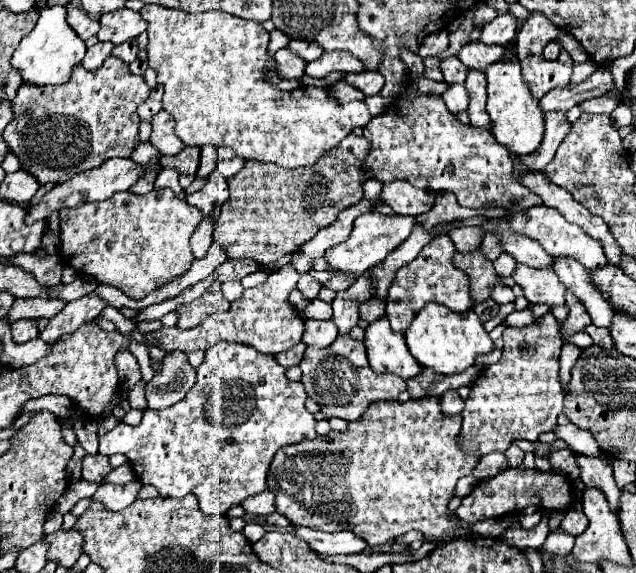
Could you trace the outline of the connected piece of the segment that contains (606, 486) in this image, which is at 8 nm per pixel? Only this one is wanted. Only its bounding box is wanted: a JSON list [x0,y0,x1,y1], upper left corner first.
[578,456,620,514]

